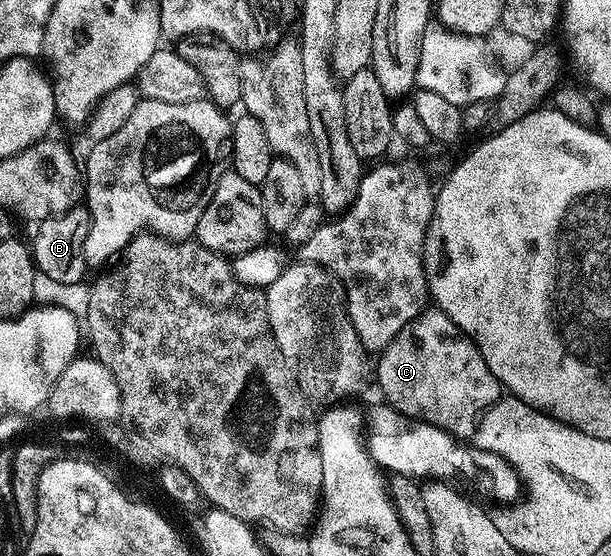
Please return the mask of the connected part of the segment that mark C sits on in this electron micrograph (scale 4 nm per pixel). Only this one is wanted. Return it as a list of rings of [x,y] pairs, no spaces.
[[[436,307],[422,309],[415,319],[411,319],[411,323],[407,323],[407,327],[403,327],[403,331],[399,331],[399,335],[395,335],[395,339],[391,339],[389,346],[376,361],[377,385],[385,392],[384,400],[403,415],[437,425],[454,439],[472,438],[477,429],[478,415],[503,396],[501,382],[495,379],[491,367],[487,367],[473,338],[468,337],[455,323],[451,323],[449,316]]]

